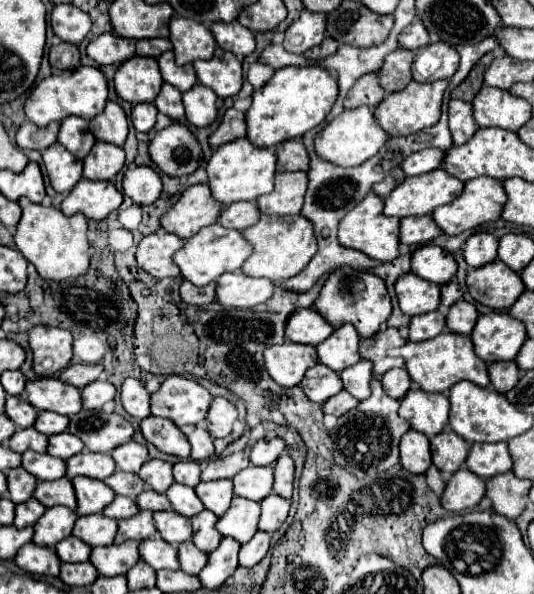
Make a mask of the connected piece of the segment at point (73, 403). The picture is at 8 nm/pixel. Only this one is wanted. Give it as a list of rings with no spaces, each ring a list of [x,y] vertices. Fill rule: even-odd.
[[[36,378],[26,382],[28,402],[36,410],[50,410],[56,414],[74,416],[82,410],[80,390],[72,384],[64,384],[58,378]]]

